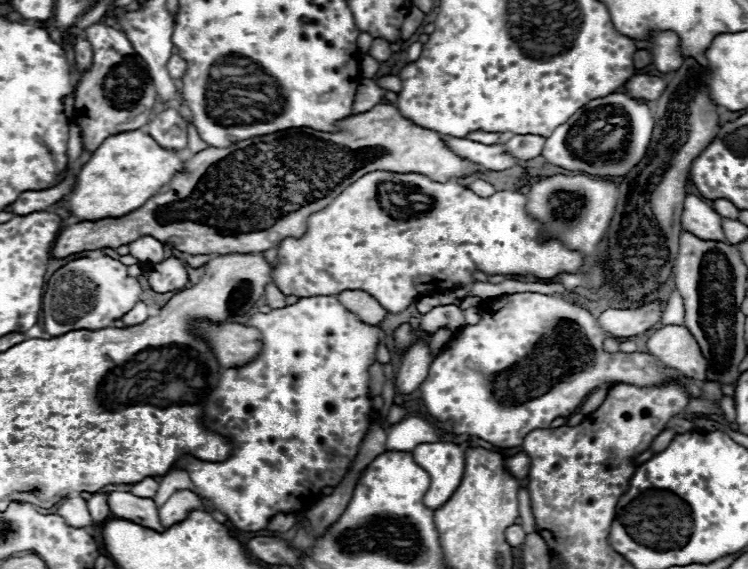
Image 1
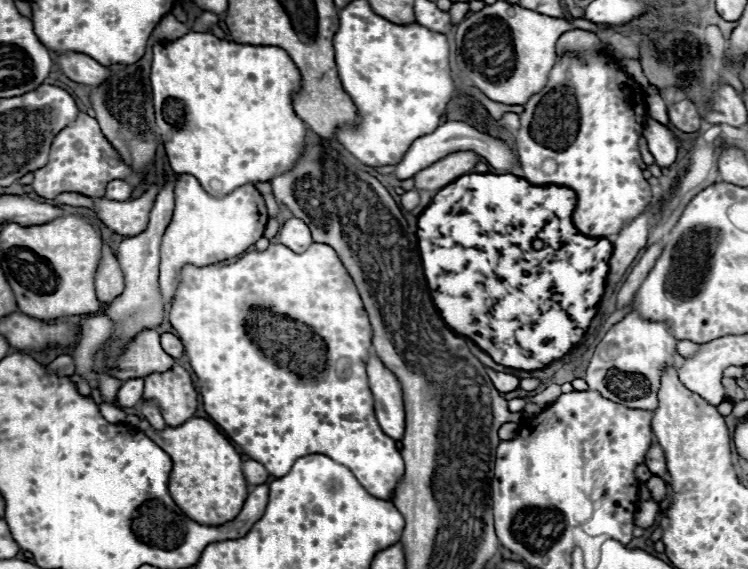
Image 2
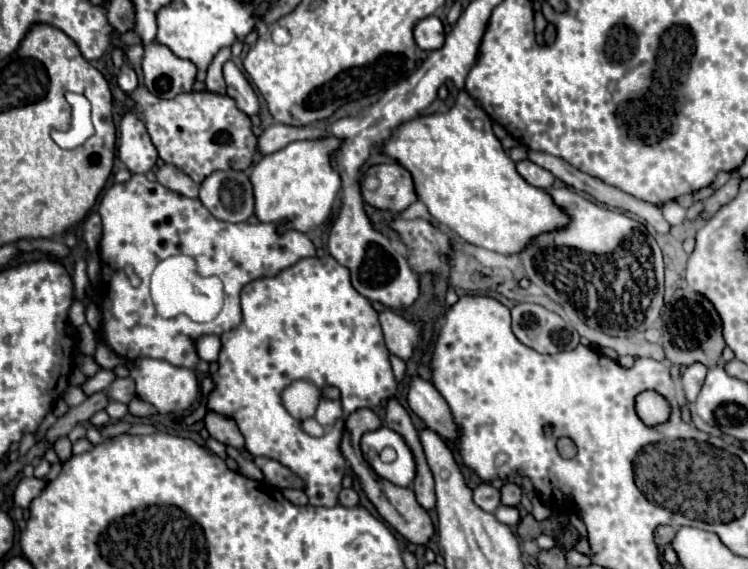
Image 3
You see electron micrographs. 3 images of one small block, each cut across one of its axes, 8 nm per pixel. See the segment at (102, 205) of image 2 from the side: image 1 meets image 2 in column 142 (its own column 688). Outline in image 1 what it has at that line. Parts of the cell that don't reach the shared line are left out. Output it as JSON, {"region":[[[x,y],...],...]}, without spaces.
{"region":[[[688,194],[686,196],[686,200],[684,200],[684,212],[682,212],[682,228],[684,230],[692,232],[694,236],[698,236],[702,240],[714,240],[714,242],[726,242],[726,244],[730,244],[726,240],[726,236],[724,236],[724,230],[722,230],[720,220],[722,220],[720,214],[716,214],[710,206],[706,206],[698,196],[694,196],[694,194]]]}

